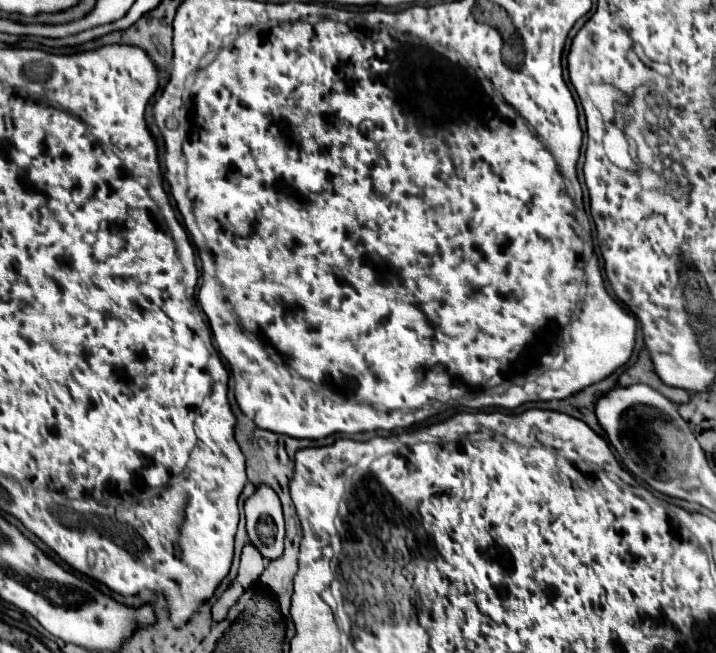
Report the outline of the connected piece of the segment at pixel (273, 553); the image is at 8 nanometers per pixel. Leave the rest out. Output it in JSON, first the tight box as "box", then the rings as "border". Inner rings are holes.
{"box":[245,485,285,559],"border":[[[261,485],[257,493],[245,501],[245,517],[251,545],[263,559],[279,559],[283,555],[285,527],[277,493],[273,493],[271,487]]]}

